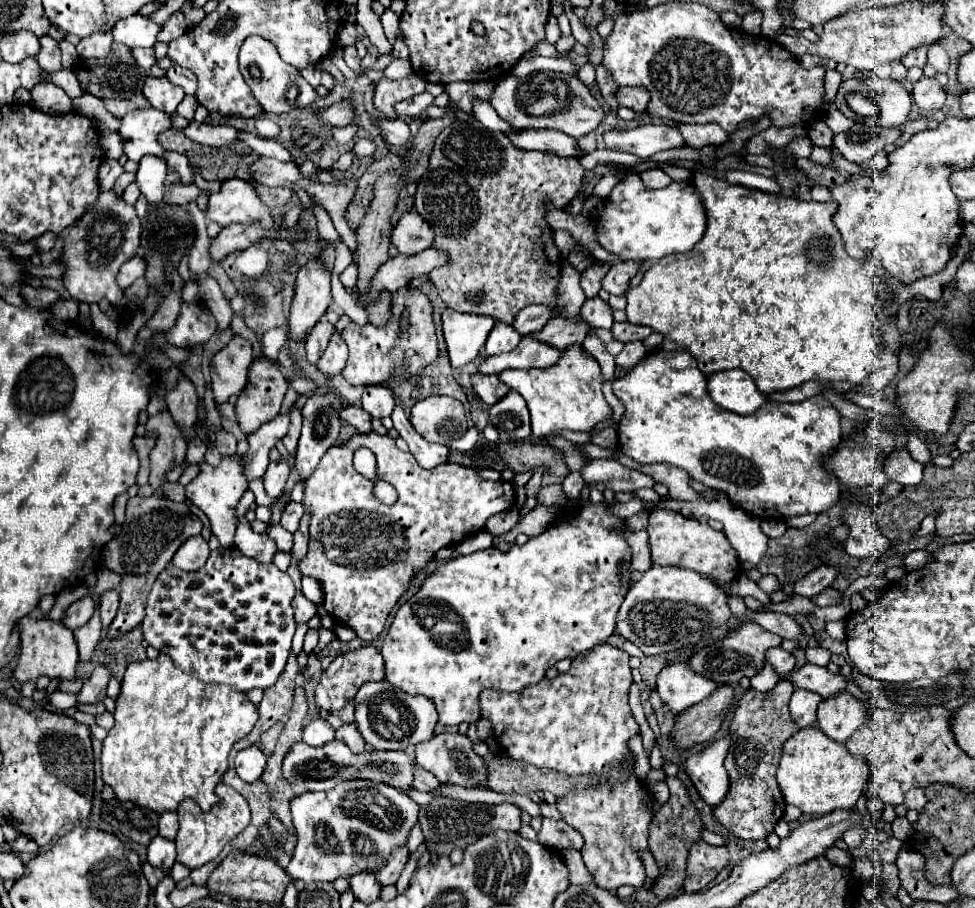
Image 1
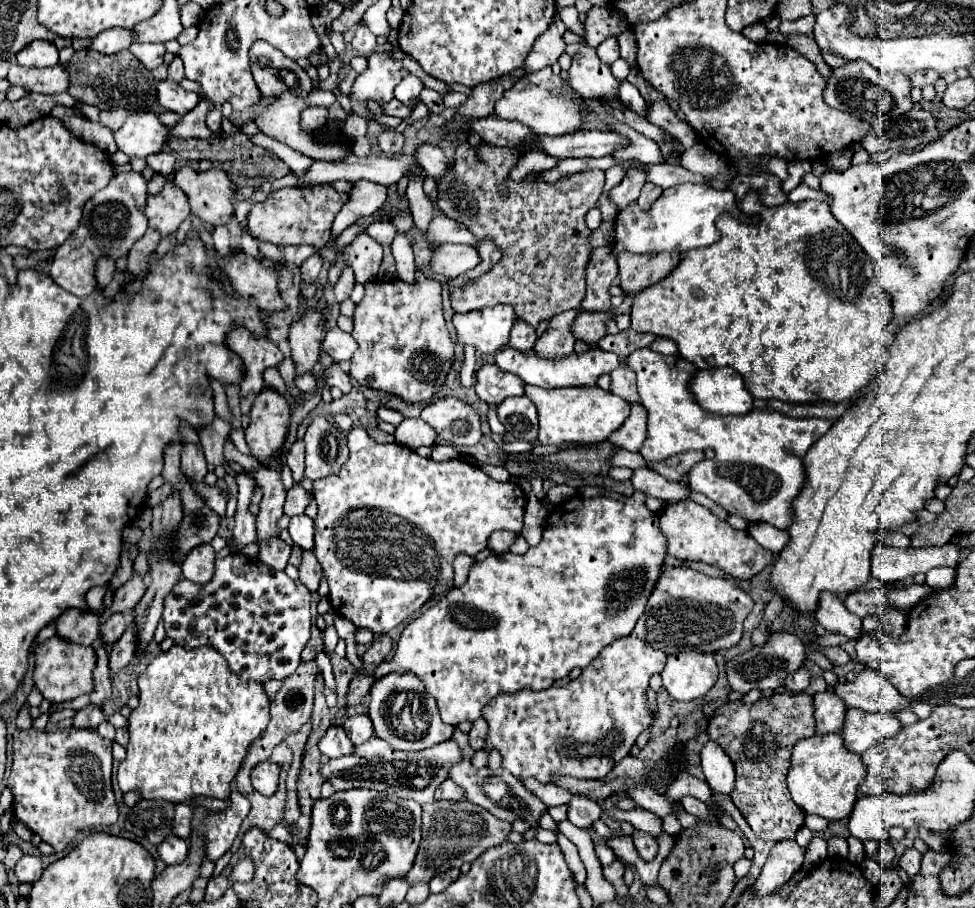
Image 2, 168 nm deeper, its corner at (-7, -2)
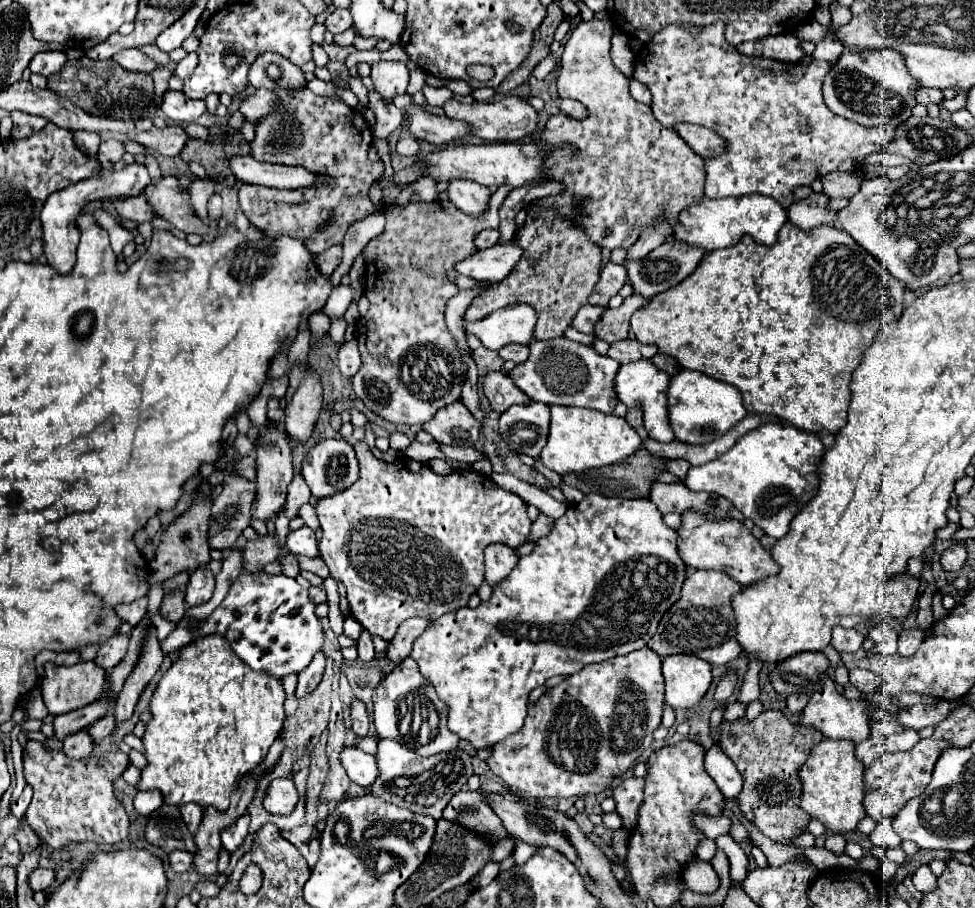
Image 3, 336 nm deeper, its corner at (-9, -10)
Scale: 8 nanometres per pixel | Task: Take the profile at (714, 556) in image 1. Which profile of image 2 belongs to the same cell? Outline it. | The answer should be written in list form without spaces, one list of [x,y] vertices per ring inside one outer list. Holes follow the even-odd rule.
[[[680,500],[674,504],[670,502],[660,514],[660,528],[668,538],[668,554],[680,560],[694,560],[718,566],[726,574],[740,580],[750,580],[752,576],[760,574],[774,558],[774,554],[762,548],[746,530],[732,528],[726,520],[714,516],[708,508],[692,500]]]

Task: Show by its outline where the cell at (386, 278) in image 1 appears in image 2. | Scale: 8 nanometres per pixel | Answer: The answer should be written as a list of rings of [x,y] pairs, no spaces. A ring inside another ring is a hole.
[[[442,244],[432,256],[432,272],[446,278],[456,278],[476,264],[480,264],[480,254],[474,246],[466,244]]]

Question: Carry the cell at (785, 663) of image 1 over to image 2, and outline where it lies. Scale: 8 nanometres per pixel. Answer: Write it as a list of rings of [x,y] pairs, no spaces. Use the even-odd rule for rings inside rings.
[[[800,668],[792,676],[788,676],[786,682],[784,682],[784,686],[786,686],[788,692],[802,692],[802,690],[808,688],[808,684],[810,684],[810,674],[808,674],[806,668]]]

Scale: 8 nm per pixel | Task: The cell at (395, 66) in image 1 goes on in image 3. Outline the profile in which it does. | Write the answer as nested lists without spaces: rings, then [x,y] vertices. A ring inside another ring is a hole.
[[[378,60],[372,62],[372,84],[374,90],[386,100],[392,102],[394,96],[406,94],[406,86],[410,79],[410,70],[402,60]]]

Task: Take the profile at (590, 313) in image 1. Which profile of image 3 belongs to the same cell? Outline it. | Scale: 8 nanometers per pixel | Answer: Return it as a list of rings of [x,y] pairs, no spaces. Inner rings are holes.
[[[608,262],[600,272],[600,280],[598,280],[598,284],[596,284],[588,302],[592,306],[606,308],[608,300],[612,296],[616,296],[624,284],[626,284],[626,268],[622,264]]]

